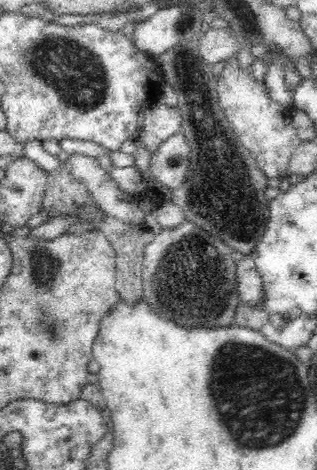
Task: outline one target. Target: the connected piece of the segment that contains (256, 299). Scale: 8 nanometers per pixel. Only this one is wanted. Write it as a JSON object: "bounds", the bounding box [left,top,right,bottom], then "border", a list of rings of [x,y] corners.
{"bounds":[236,255,265,307],"border":[[[244,255],[236,263],[237,291],[240,301],[249,307],[257,307],[263,303],[265,290],[263,280],[257,271],[255,262],[251,255]]]}

